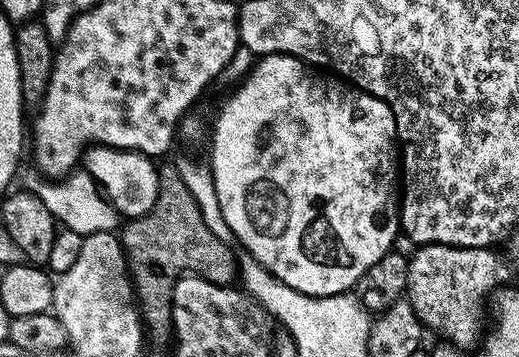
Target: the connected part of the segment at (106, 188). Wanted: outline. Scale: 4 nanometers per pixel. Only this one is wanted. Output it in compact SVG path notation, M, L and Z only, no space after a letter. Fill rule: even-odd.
M93 145L82 156L83 170L100 188L101 192L110 200L117 216L125 220L137 219L150 209L154 209L154 201L158 201L160 192L160 173L149 156L141 151L127 151L117 147L101 147Z

